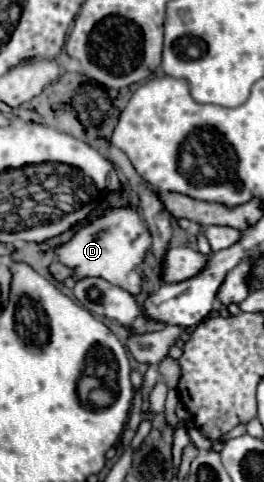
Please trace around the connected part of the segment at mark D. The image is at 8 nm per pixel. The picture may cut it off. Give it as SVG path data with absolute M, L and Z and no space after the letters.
M114 209L112 211L114 223L88 223L82 227L68 243L58 247L58 259L72 267L78 277L102 277L132 295L140 293L142 277L140 277L140 263L152 243L148 229L142 225L140 211L128 209Z

